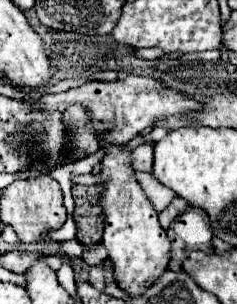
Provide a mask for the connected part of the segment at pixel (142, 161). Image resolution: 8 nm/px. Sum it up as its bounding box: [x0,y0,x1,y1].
[131,142,153,172]

